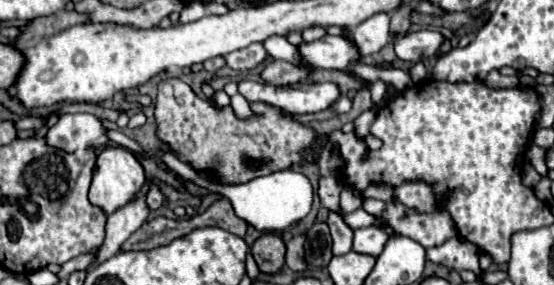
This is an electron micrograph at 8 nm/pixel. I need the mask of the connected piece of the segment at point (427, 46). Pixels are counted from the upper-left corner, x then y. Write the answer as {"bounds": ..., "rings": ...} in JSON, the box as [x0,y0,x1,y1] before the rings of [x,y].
{"bounds":[392,31,444,61],"rings":[[[414,31],[406,35],[392,35],[394,41],[394,51],[400,59],[404,61],[420,61],[428,59],[436,53],[444,37],[438,31]]]}

